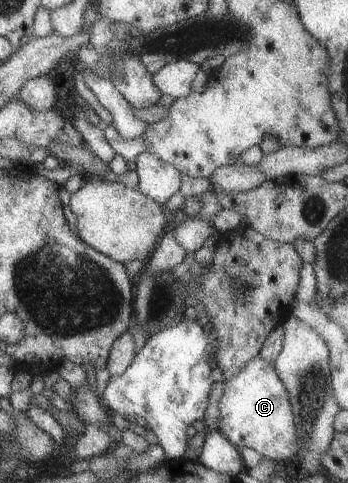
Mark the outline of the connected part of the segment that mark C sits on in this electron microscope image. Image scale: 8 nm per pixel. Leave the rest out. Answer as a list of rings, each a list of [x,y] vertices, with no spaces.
[[[255,356],[239,368],[239,371],[232,377],[225,379],[224,391],[218,401],[218,428],[230,444],[236,449],[252,449],[258,456],[270,459],[274,462],[282,462],[297,455],[299,442],[297,428],[291,413],[287,392],[282,386],[272,363],[262,357]]]

